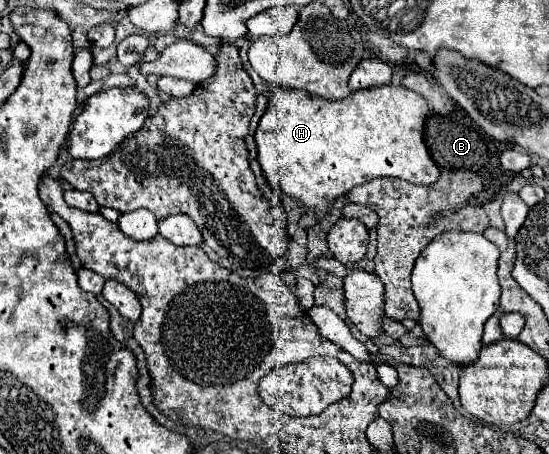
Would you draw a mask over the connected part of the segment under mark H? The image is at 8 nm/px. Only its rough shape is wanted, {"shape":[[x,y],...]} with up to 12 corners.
{"shape":[[401,84],[265,87],[259,164],[303,206],[381,176],[433,184]]}

